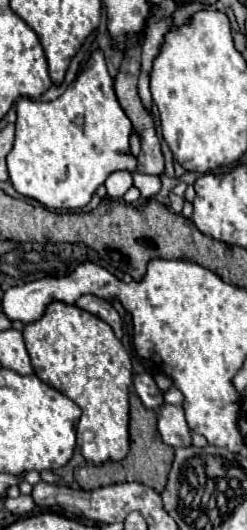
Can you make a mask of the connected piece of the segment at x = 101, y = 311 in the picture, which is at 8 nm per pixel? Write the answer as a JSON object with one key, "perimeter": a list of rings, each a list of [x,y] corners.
{"perimeter":[[[86,294],[86,296],[78,298],[76,306],[86,310],[86,312],[90,312],[90,314],[94,314],[94,316],[98,316],[98,318],[102,318],[106,324],[110,324],[114,328],[116,336],[122,336],[120,316],[118,316],[118,312],[112,308],[112,304],[108,300],[102,300],[102,298],[96,298],[92,294]]]}

